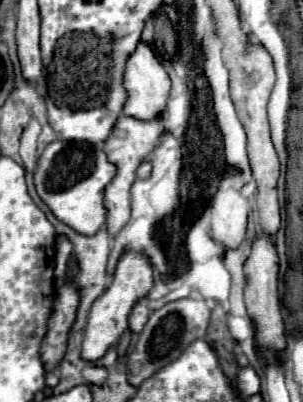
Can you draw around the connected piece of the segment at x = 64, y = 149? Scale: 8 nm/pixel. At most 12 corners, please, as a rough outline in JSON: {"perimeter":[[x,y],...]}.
{"perimeter":[[54,141],[34,185],[82,235],[106,221],[116,167],[100,147]]}

